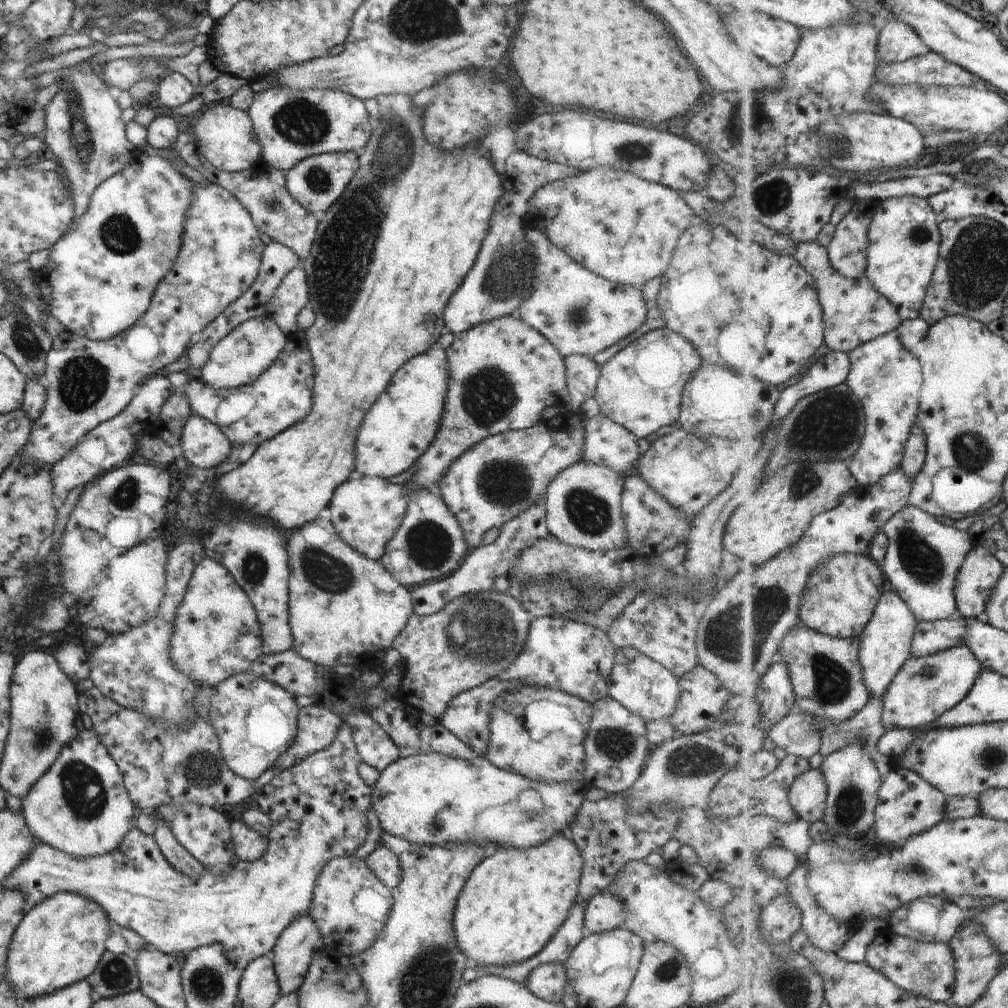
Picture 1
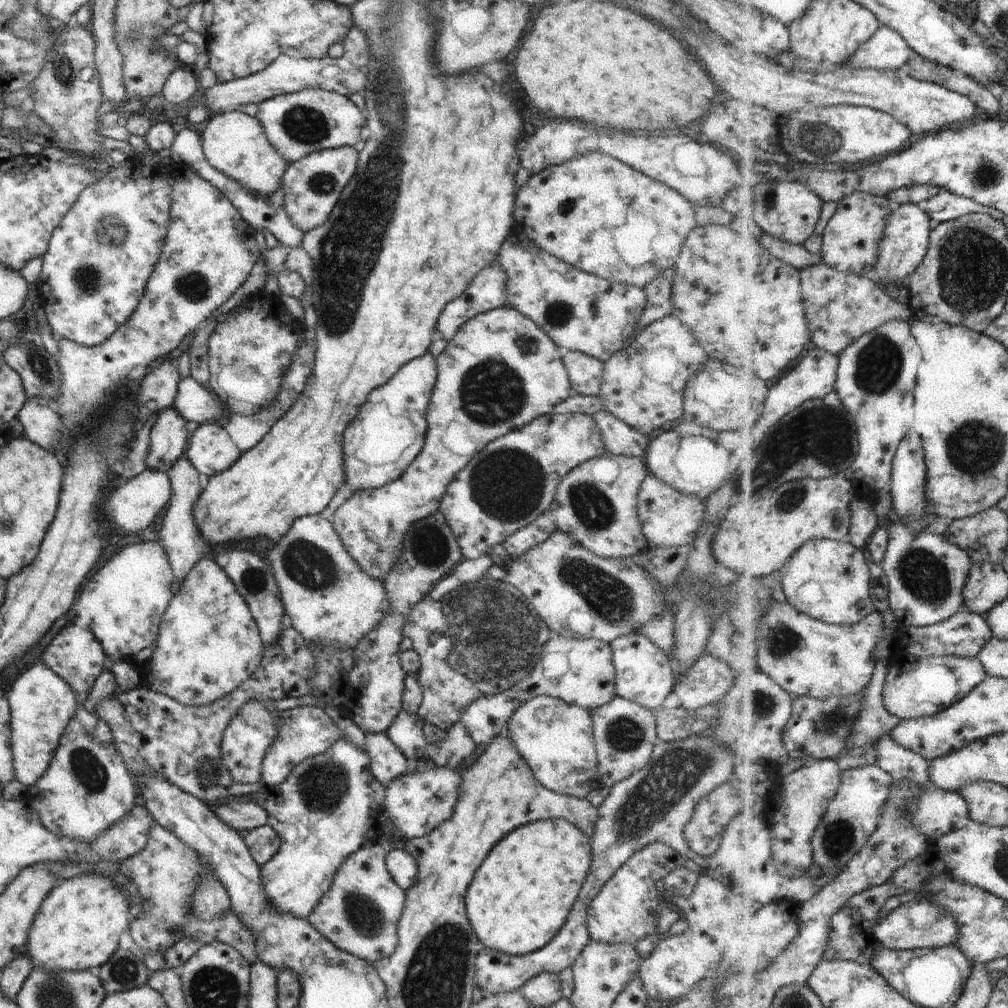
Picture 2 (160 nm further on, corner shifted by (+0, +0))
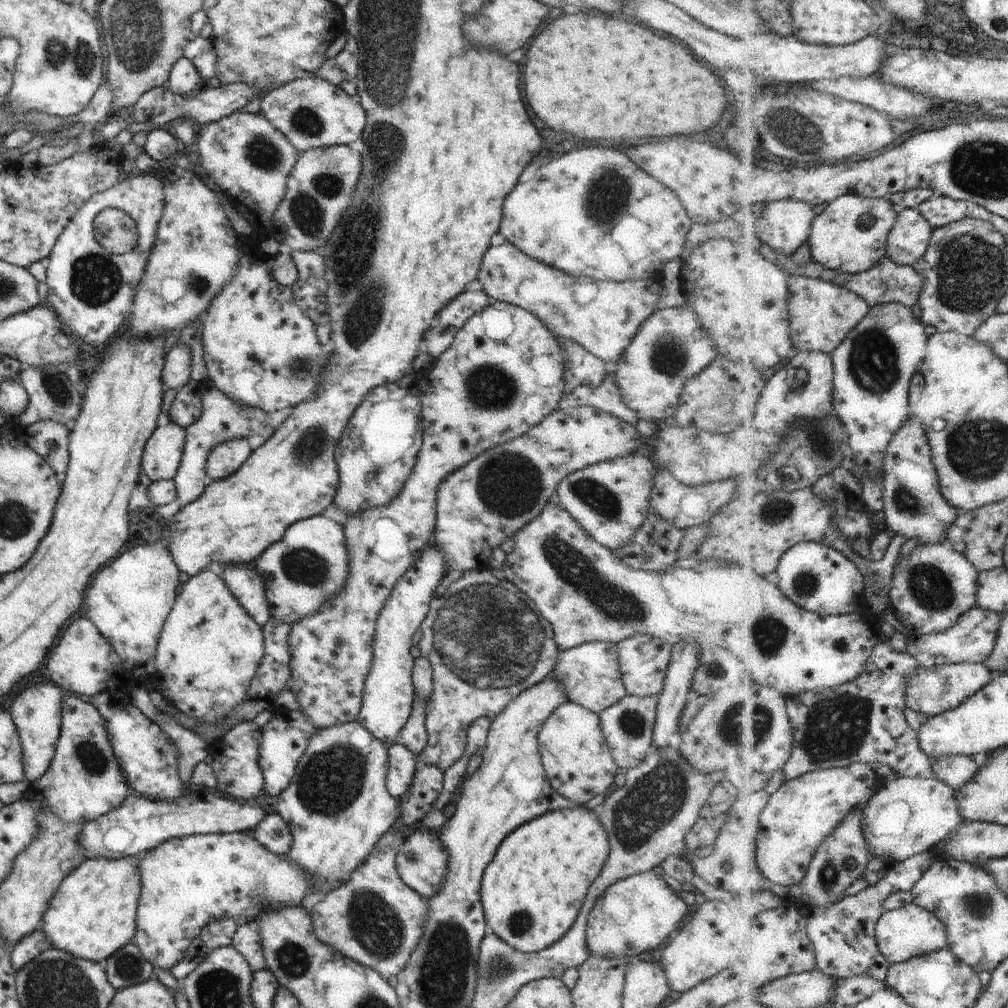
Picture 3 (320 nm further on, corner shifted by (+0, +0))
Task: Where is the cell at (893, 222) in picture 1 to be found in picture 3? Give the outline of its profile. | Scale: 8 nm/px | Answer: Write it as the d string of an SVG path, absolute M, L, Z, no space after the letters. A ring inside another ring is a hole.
M918 209L902 211L899 213L896 226L889 236L888 252L884 261L893 260L901 265L912 265L914 267L916 263L919 263L927 255L934 234L935 228Z

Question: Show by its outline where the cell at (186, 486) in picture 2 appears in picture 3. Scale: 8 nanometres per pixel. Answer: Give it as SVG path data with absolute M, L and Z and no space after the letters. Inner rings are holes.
M212 386L202 395L201 415L194 421L194 424L185 428L185 447L183 457L173 478L177 488L177 499L181 506L196 500L204 489L212 483L207 473L206 463L209 452L221 442L232 439L248 439L252 435L262 435L268 440L275 433L272 427L269 427L269 414L260 408L254 408L225 395L219 388Z

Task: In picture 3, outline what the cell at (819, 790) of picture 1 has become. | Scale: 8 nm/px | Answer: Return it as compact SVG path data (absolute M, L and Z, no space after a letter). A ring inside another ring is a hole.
M866 763L810 771L807 775L772 784L772 795L761 816L762 831L757 851L761 871L770 882L782 886L800 885L820 845L856 810L866 808L883 781Z

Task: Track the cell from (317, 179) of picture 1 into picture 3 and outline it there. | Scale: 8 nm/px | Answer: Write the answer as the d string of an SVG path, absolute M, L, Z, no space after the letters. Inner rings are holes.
M349 145L318 147L299 153L296 164L287 178L285 197L271 216L274 230L270 230L268 234L274 236L276 242L280 242L288 252L318 251L331 237L332 231L340 222L344 211L352 204L353 193L356 190L358 180L360 180L361 170L362 155L358 151L352 150Z

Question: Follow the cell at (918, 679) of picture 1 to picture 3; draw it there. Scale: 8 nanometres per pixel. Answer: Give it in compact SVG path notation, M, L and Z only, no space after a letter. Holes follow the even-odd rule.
M956 663L934 668L920 666L917 674L911 678L907 690L908 710L920 711L930 717L954 710L987 687L993 677L988 664L982 663Z

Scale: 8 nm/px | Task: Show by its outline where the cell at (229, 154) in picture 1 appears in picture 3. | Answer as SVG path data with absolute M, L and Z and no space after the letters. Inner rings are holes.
M236 111L230 116L207 124L204 131L197 135L194 148L199 156L199 166L205 171L206 176L230 198L233 207L248 220L250 226L260 226L260 223L266 223L274 214L285 197L287 178L299 155L289 140L277 131L260 112Z

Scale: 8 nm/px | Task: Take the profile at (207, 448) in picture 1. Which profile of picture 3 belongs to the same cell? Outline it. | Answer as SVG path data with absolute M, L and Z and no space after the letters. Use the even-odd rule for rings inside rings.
M232 439L217 444L207 458L206 470L214 480L228 478L248 460L252 447L246 439Z

